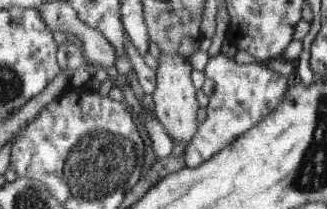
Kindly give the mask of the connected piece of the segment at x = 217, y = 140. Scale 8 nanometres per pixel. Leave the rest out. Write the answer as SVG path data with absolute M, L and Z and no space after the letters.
M229 45L218 55L209 57L206 64L205 77L215 81L215 89L209 95L208 115L205 121L198 125L199 131L192 137L192 141L185 148L183 157L185 167L198 167L215 157L220 150L230 146L242 134L247 133L264 118L268 117L279 104L284 101L288 79L280 73L274 73L263 62L248 66L239 65L233 57Z

